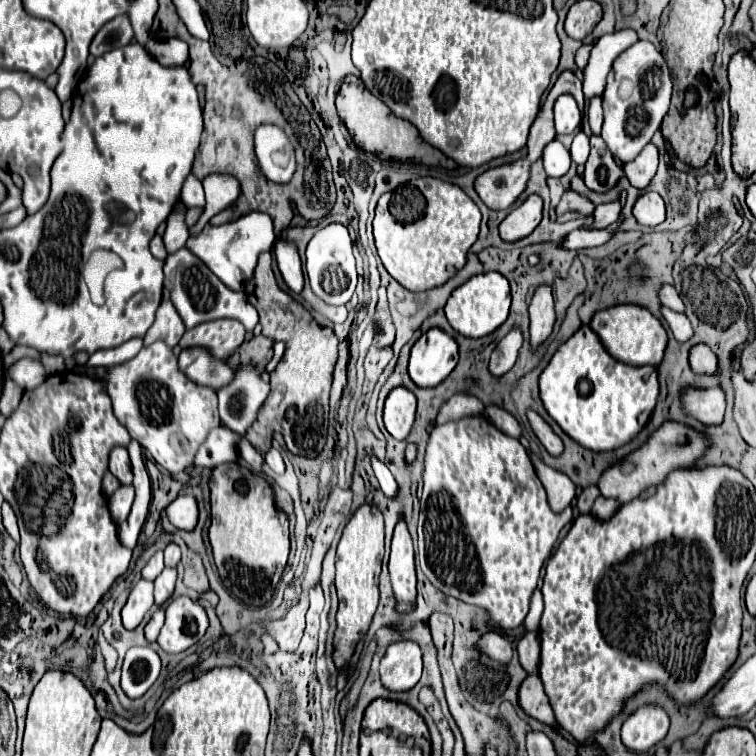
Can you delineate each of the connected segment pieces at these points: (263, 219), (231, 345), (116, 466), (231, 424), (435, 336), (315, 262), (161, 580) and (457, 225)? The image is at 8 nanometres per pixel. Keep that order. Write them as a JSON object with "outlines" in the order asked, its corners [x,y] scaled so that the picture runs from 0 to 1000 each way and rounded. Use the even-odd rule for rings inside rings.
{"outlines":[[[[332,280],[311,294],[300,294],[292,299],[274,296],[263,312],[250,312],[247,331],[258,336],[290,370],[306,381],[306,384],[321,384],[324,370],[335,365],[340,341],[345,333],[353,333],[361,328],[364,310],[361,310],[361,294],[348,280]],[[327,352],[327,360],[324,360]]],[[[279,423],[247,437],[237,458],[274,458],[290,476],[300,476],[324,450],[324,431],[316,423]]],[[[155,590],[155,593],[147,595],[147,603],[144,603],[144,622],[155,630],[155,635],[157,635],[160,640],[173,640],[176,624],[173,624],[173,611],[171,611],[168,593]]],[[[316,484],[308,503],[290,513],[292,558],[313,574],[324,574],[340,556],[340,545],[356,521],[356,508],[345,503],[337,484]]],[[[583,434],[562,439],[544,460],[541,497],[557,513],[583,508],[607,476],[604,452]]],[[[448,294],[433,296],[411,315],[411,320],[406,323],[406,365],[414,386],[433,402],[448,405],[464,397],[472,376],[472,357],[470,357],[467,320],[462,304],[454,296]]],[[[218,751],[208,767],[205,767],[205,799],[213,802],[218,794],[226,791],[229,778],[231,778],[231,767],[234,767],[234,754],[231,751]]],[[[552,235],[541,241],[554,249],[565,265],[562,286],[546,294],[533,294],[530,286],[520,291],[520,286],[507,286],[504,280],[496,286],[493,310],[496,325],[504,347],[512,360],[538,384],[560,386],[589,376],[599,368],[612,352],[620,328],[628,323],[636,296],[636,280],[628,267],[602,243],[586,241],[581,235]]]]}

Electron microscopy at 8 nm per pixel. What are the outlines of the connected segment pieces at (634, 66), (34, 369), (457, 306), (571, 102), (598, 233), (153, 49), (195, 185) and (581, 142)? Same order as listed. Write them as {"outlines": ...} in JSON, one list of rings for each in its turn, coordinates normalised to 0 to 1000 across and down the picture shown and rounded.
{"outlines":[[[[843,56],[829,63],[813,79],[808,98],[803,101],[803,116],[798,122],[798,175],[803,196],[811,209],[829,217],[845,206],[845,201],[861,188],[864,177],[872,172],[877,153],[888,140],[890,106],[877,71],[861,56]]],[[[30,474],[12,487],[12,497],[15,497],[30,516],[44,516],[44,513],[49,513],[52,508],[60,505],[57,489],[60,489],[60,487],[57,487],[52,476]]],[[[642,360],[620,368],[615,376],[610,376],[597,394],[591,397],[589,415],[594,429],[618,447],[636,447],[657,437],[673,418],[676,405],[676,389],[673,389],[673,373],[660,360]]],[[[742,124],[734,135],[734,169],[737,177],[755,177],[769,161],[763,135],[755,124]]],[[[800,302],[800,304],[758,304],[753,307],[745,317],[742,317],[742,328],[747,331],[769,331],[769,328],[784,328],[784,325],[795,325],[800,323],[813,307],[808,302]]],[[[225,50],[220,54],[198,53],[193,67],[216,87],[242,87],[250,77],[247,57],[235,50]]],[[[250,230],[242,241],[242,251],[239,251],[239,265],[253,275],[253,272],[271,272],[271,257],[269,257],[269,246],[266,238],[258,235],[258,230]]],[[[766,175],[755,190],[755,209],[761,217],[774,217],[776,206],[779,206],[779,180],[774,175]]]]}

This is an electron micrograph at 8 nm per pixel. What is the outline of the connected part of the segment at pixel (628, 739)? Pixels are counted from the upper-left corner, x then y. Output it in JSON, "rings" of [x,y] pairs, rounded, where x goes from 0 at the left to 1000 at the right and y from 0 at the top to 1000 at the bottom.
{"rings":[[[848,934],[835,944],[821,963],[824,984],[840,995],[853,997],[858,989],[872,984],[885,966],[885,947],[872,934]]]}

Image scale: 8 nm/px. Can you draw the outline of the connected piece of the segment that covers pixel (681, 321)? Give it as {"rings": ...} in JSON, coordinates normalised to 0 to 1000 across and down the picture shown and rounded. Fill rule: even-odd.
{"rings":[[[877,407],[877,418],[880,418],[885,434],[890,437],[890,444],[893,444],[896,452],[909,452],[909,450],[917,447],[919,439],[917,439],[917,431],[914,431],[909,418],[893,415],[890,410],[882,410],[882,407]]]}

